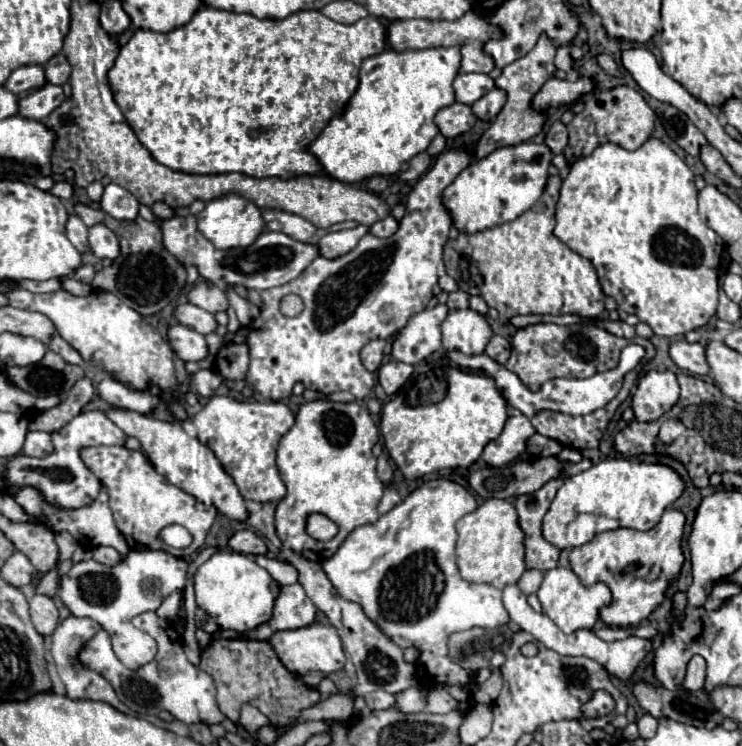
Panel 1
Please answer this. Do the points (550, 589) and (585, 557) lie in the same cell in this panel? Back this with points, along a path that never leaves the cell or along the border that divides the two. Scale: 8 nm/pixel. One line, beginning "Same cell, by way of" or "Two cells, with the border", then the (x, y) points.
Two cells, with the border (570, 567), (585, 586), (592, 586), (597, 582), (603, 581), (611, 589), (611, 604), (603, 608), (603, 611), (600, 613), (600, 622)

